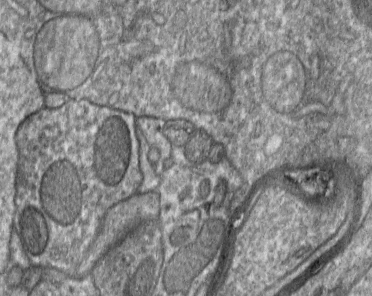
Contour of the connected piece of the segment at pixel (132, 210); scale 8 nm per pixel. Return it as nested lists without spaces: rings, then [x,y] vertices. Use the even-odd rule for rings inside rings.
[[[157,191],[144,194],[137,192],[111,207],[74,276],[82,278],[90,274],[96,263],[135,227],[145,221],[158,220],[159,201]]]

